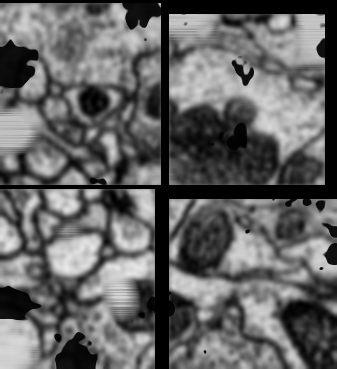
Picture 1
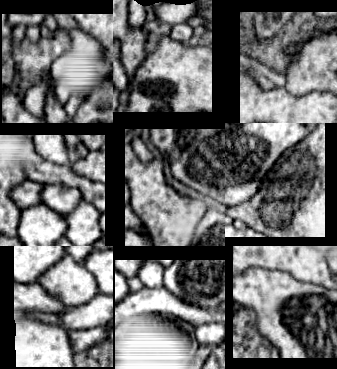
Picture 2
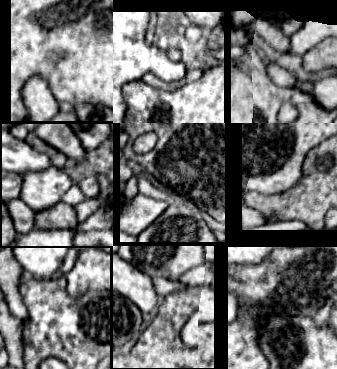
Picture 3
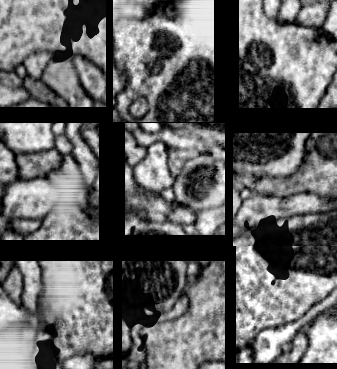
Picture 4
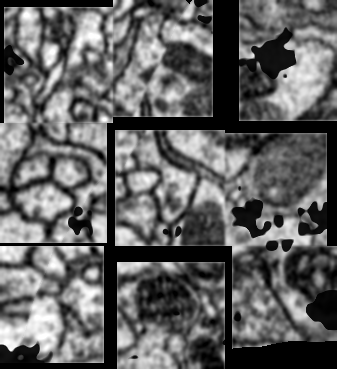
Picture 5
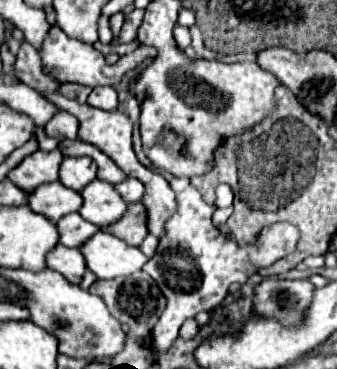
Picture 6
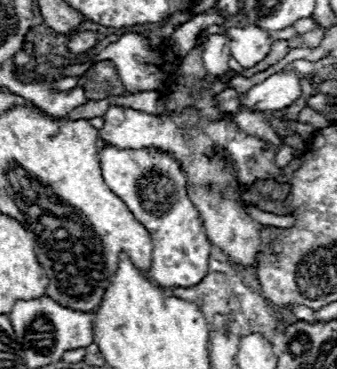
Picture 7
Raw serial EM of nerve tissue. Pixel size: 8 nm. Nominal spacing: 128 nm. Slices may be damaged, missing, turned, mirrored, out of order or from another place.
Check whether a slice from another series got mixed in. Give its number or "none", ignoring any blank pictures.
7

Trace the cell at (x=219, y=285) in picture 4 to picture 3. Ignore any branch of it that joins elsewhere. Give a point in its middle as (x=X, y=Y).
(x=294, y=282)

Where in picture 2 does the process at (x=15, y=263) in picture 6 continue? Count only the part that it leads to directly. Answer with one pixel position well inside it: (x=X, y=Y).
(x=23, y=251)

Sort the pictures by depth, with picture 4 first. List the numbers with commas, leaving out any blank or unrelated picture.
4, 3, 1, 2, 5, 6

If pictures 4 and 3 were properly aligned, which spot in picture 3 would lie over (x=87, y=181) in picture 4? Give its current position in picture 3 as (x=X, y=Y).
(x=84, y=230)

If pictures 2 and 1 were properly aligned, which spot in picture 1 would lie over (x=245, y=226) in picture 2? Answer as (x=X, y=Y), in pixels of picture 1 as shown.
(x=260, y=226)

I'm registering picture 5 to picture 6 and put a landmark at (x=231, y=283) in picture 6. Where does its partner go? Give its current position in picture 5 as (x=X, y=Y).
(x=261, y=254)

